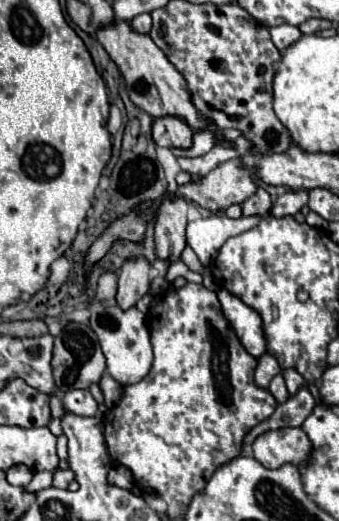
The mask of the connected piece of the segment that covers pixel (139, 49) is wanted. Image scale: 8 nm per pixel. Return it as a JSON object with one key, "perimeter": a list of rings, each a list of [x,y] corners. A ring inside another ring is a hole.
{"perimeter":[[[115,20],[113,24],[97,30],[97,40],[105,46],[109,56],[119,66],[119,70],[125,78],[129,98],[137,108],[145,110],[151,116],[167,116],[167,114],[185,116],[185,120],[189,120],[191,128],[197,128],[197,130],[209,128],[209,130],[217,132],[215,126],[211,126],[207,120],[201,120],[201,116],[197,116],[197,110],[193,108],[191,96],[185,88],[185,78],[167,60],[163,50],[151,40],[149,34],[139,34],[137,30],[133,30],[129,20]]]}

